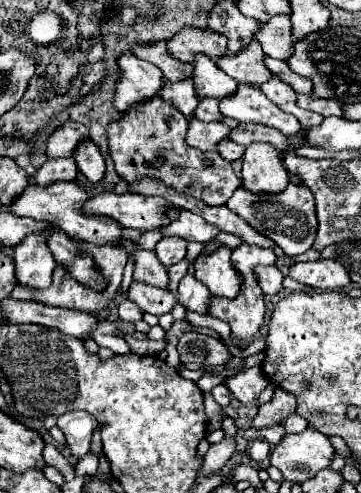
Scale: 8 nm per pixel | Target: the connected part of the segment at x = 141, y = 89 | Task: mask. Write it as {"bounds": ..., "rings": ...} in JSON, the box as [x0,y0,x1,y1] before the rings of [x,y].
{"bounds":[112,53,162,113],"rings":[[[122,53],[116,63],[120,69],[120,77],[116,83],[116,97],[112,103],[120,113],[124,113],[134,103],[158,95],[162,87],[162,73],[156,65],[142,61],[132,53]]]}

